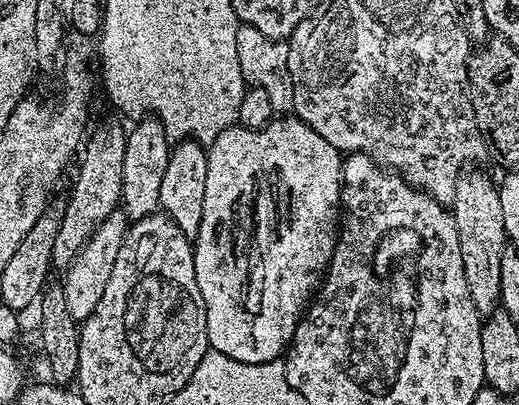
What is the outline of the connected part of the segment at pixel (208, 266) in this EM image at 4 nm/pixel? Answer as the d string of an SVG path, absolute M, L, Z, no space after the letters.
M293 115L274 118L261 129L242 127L235 123L225 128L213 140L212 145L208 146L207 153L209 158L203 161L203 168L207 171L207 187L203 194L203 216L200 219L199 231L193 239L193 257L196 283L199 284L200 295L203 296L204 307L207 309L209 348L214 353L222 353L225 357L235 359L241 365L258 365L278 360L288 350L295 327L314 296L325 270L328 269L333 249L337 245L341 210L339 201L343 182L342 154L313 128Z

